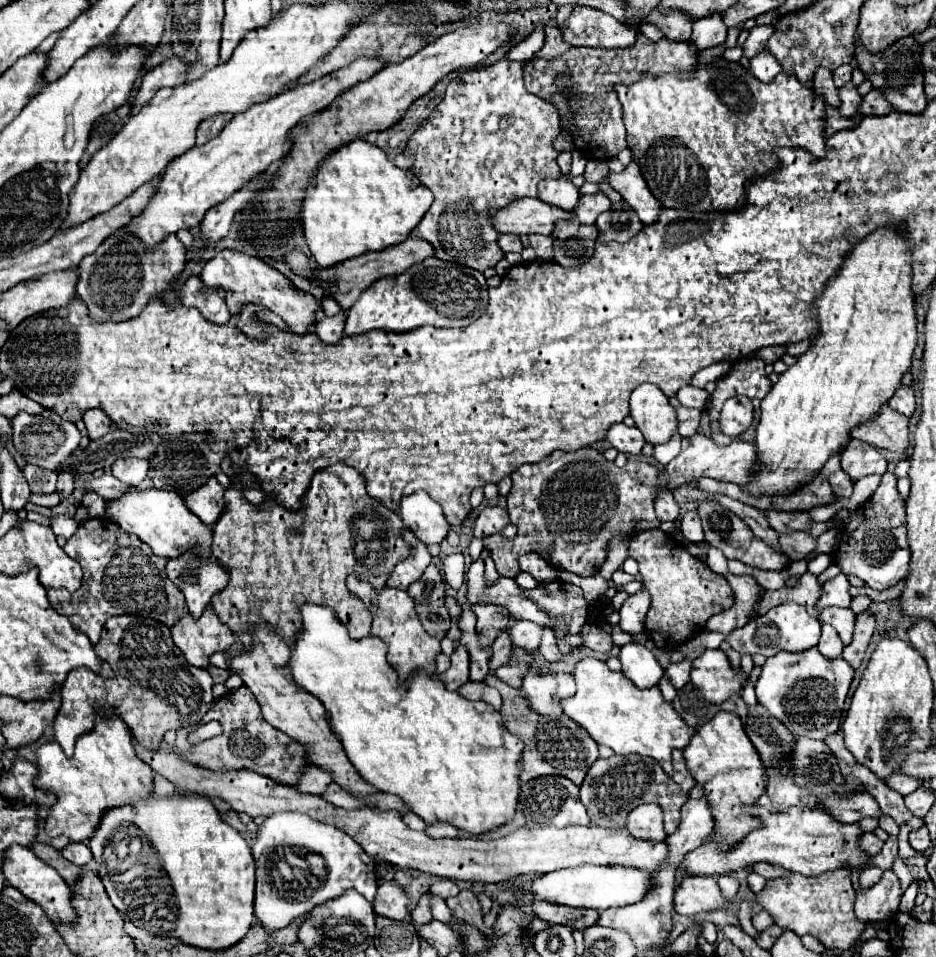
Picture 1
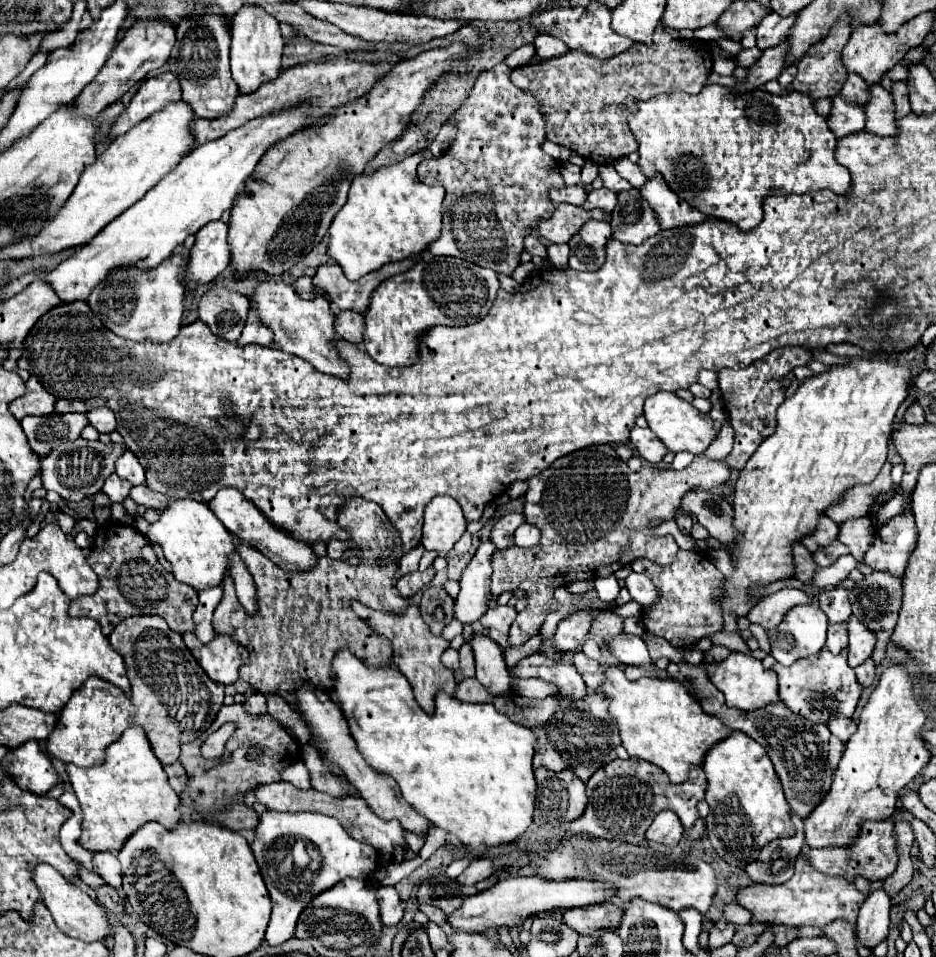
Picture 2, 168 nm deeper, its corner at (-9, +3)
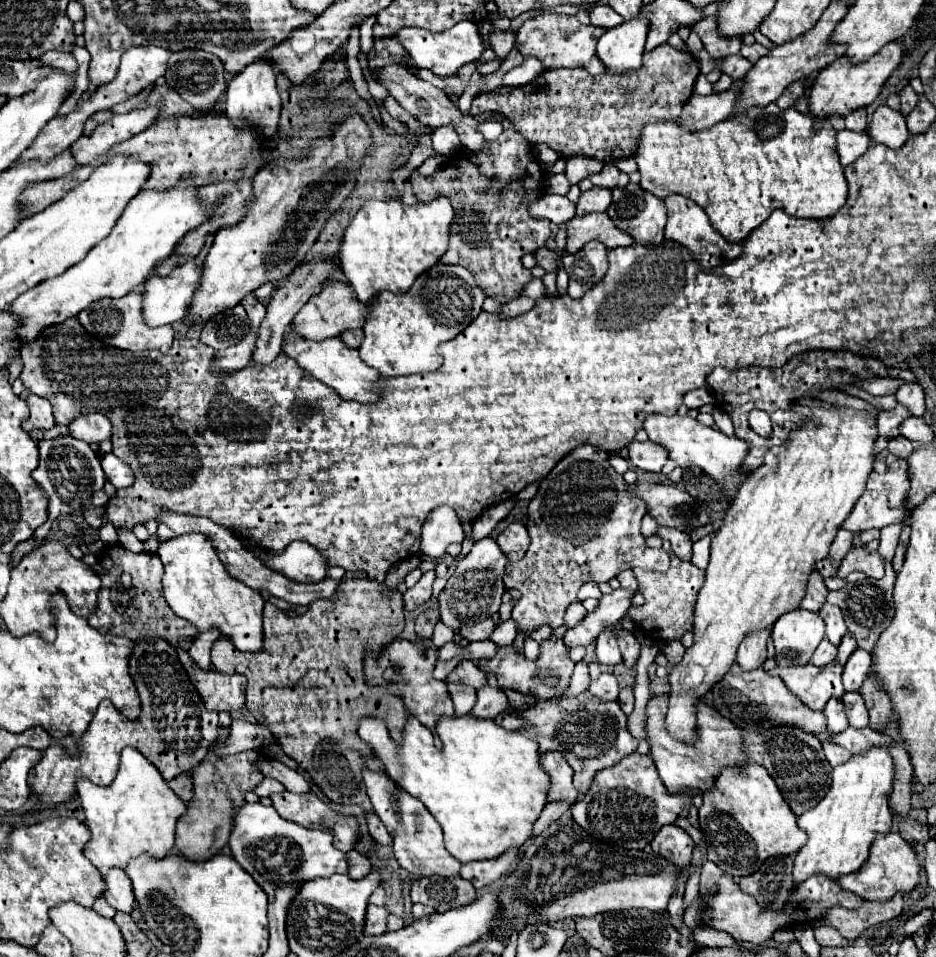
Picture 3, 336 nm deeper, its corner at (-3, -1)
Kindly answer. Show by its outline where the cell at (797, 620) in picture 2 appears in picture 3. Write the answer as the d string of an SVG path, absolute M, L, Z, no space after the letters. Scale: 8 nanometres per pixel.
M796 609L782 615L774 623L772 639L776 645L776 663L786 665L806 665L824 639L824 621L818 613L806 609Z

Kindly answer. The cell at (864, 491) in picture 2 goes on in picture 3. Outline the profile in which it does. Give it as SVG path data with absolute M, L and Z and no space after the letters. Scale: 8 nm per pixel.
M896 459L894 461L894 469L888 469L886 473L876 473L872 471L868 477L868 487L864 491L864 495L858 499L858 503L854 505L850 517L844 521L844 529L848 531L866 531L866 529L882 529L886 525L892 523L906 523L908 519L908 491L910 491L910 483L908 483L908 463L906 459Z

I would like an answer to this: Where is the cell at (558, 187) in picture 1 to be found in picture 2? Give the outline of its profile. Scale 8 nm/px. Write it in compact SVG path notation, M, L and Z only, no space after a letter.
M566 185L560 189L550 189L550 199L554 205L558 203L582 205L586 201L586 191L584 191L584 185Z

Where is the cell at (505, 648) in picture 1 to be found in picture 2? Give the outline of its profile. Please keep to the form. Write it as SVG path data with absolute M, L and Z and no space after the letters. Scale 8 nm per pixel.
M592 445L570 455L564 455L554 461L546 471L528 479L528 491L524 495L524 517L530 525L536 525L542 533L540 543L530 549L520 549L518 545L510 545L506 549L498 549L492 555L492 591L512 591L524 589L528 593L528 607L518 613L516 621L510 627L508 643L522 645L530 637L534 637L546 617L546 603L552 599L554 585L572 583L580 579L606 577L616 573L622 565L632 563L638 557L648 557L654 563L666 565L674 561L678 547L672 537L654 537L652 519L674 519L676 509L680 507L682 497L694 489L714 489L724 485L732 475L732 469L726 461L716 461L706 457L706 453L698 453L696 459L686 469L660 469L660 467L642 467L640 471L628 471L626 463L616 455L612 445Z

